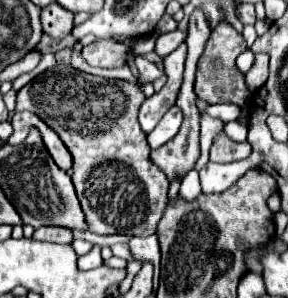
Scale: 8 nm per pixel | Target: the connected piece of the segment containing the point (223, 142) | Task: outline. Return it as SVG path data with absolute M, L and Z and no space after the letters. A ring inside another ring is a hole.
M220 134L210 150L210 160L212 162L236 162L236 160L248 158L248 154L252 154L252 146L248 146L248 142L238 144L226 138L224 134Z

